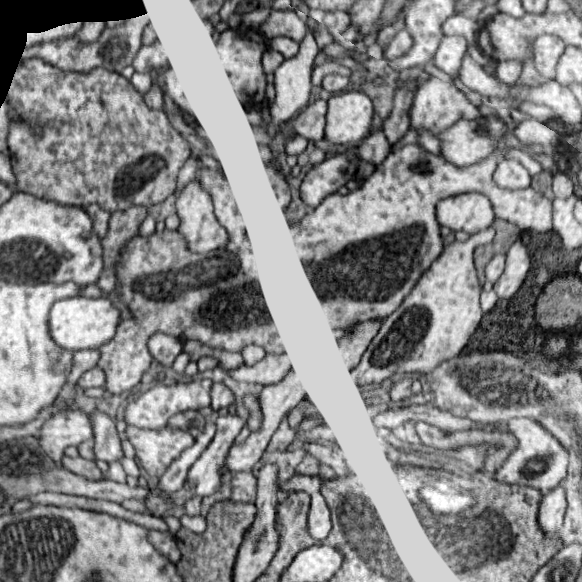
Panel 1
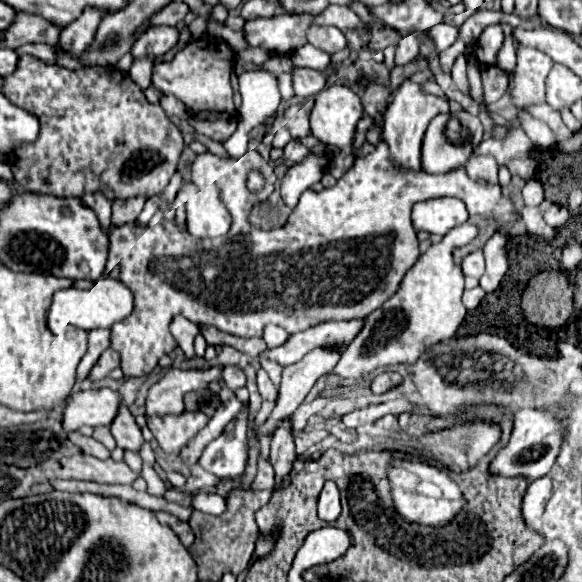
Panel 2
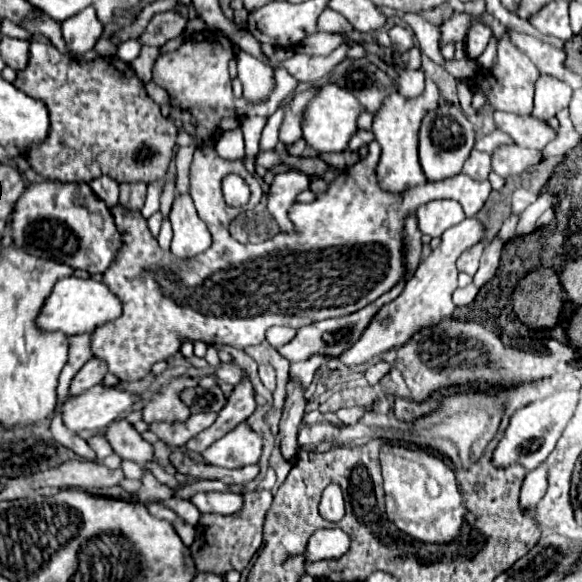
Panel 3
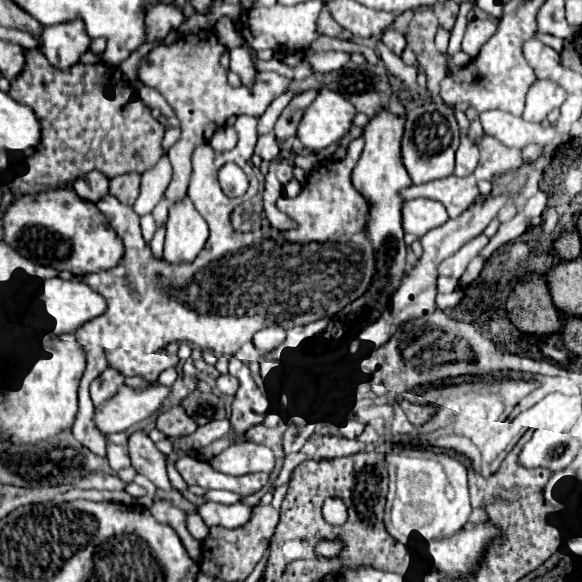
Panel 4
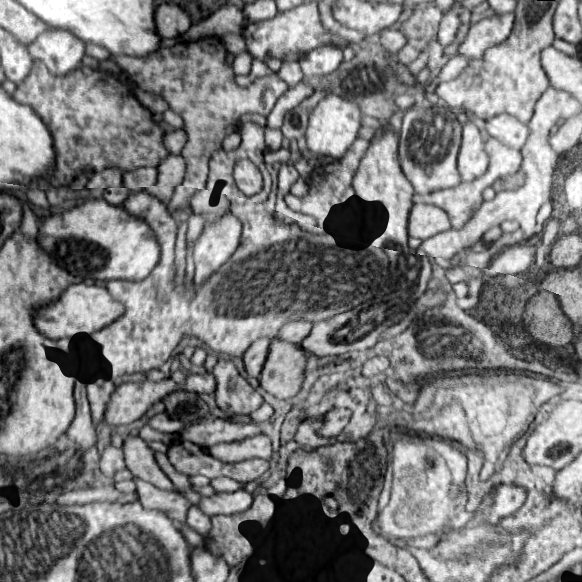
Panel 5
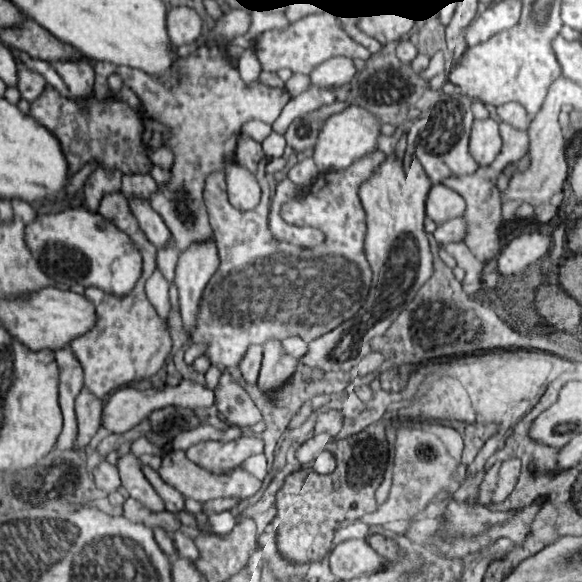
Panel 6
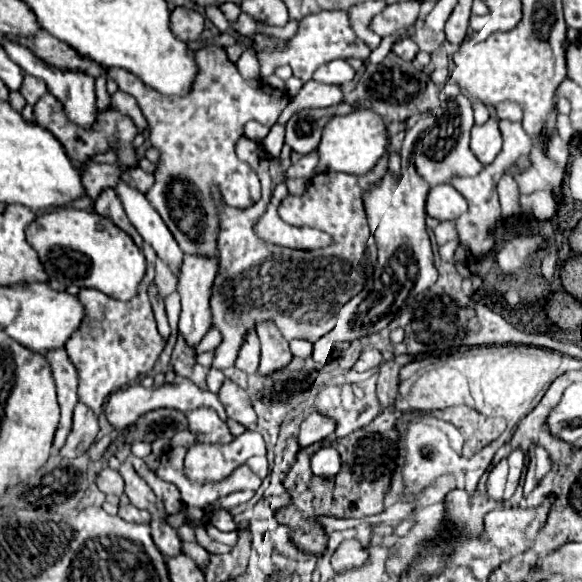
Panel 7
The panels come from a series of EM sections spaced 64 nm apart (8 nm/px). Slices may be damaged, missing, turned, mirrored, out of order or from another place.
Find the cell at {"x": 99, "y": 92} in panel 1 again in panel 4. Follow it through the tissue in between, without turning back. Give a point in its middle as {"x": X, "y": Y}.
{"x": 91, "y": 121}

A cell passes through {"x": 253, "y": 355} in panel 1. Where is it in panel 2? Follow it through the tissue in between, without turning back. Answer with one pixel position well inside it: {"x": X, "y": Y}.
{"x": 273, "y": 334}

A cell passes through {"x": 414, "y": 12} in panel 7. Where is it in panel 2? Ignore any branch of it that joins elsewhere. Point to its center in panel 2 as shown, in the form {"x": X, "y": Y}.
{"x": 343, "y": 17}

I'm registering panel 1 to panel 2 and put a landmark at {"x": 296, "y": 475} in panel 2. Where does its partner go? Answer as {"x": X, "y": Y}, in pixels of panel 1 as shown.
{"x": 283, "y": 494}

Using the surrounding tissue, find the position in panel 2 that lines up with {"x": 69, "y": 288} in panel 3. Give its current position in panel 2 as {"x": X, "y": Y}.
{"x": 65, "y": 298}

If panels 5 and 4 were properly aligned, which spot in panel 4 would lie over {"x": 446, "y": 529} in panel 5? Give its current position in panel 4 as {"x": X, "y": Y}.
{"x": 448, "y": 528}

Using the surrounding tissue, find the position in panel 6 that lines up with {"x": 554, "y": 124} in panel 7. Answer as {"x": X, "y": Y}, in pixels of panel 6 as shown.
{"x": 553, "y": 125}

